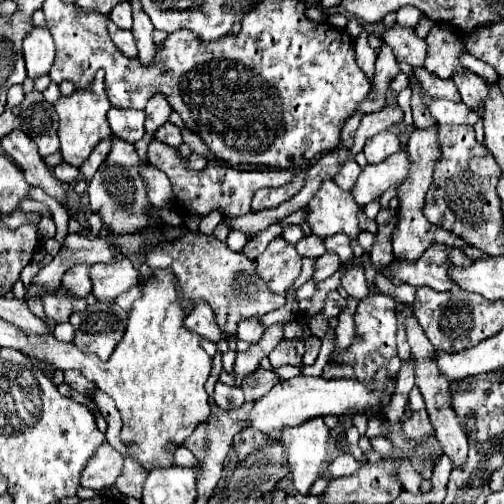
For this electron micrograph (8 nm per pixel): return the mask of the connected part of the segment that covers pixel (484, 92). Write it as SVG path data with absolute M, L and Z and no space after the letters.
M464 70L464 74L454 74L452 80L462 96L462 102L466 106L470 106L472 110L478 110L490 92L490 82L486 82L484 78L476 76L468 70Z

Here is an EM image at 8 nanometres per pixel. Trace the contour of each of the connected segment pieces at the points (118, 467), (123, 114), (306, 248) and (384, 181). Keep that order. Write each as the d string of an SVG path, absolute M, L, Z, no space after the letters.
M104 444L88 462L80 478L80 484L92 490L102 490L106 486L112 486L120 474L122 474L122 456L116 450L112 450L110 444Z
M110 108L108 112L108 124L112 128L112 134L130 144L136 144L146 134L144 120L146 120L144 110Z
M310 234L310 236L304 236L298 244L296 244L296 250L302 254L302 256L312 256L312 258L318 258L326 252L326 246L324 246L324 240Z
M402 148L380 164L368 164L356 180L356 190L352 190L352 196L360 204L378 200L390 186L402 184L410 176L410 170L412 156L406 148Z

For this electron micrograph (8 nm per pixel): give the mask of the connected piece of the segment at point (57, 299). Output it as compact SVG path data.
M44 296L42 304L44 304L46 318L50 318L54 322L66 322L72 312L86 308L86 300L66 298L66 296Z

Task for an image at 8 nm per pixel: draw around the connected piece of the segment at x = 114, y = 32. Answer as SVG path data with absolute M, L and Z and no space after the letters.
M112 22L108 24L108 32L110 32L110 38L114 42L114 46L126 56L126 58L136 58L138 50L136 50L136 44L134 44L134 38L132 38L132 32L130 30L120 30L118 26L112 26Z

